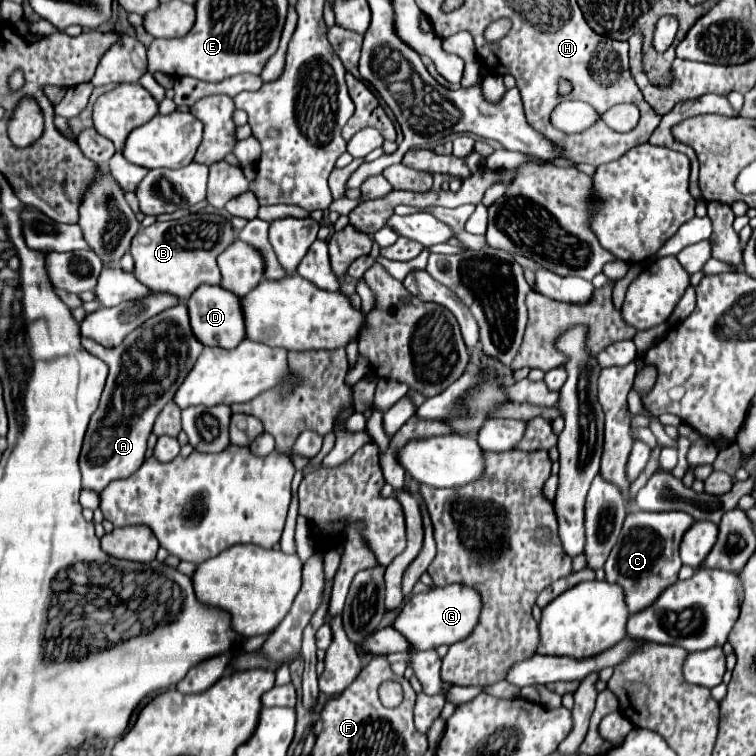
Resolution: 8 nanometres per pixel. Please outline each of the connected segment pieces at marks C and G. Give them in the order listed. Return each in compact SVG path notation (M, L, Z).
M632 511L622 527L622 533L604 565L606 581L622 587L626 597L626 607L630 613L638 613L656 597L678 581L678 571L682 561L678 557L678 545L686 529L694 523L688 513L668 511L668 513L648 513L648 511Z
M446 585L446 587L434 587L426 593L416 593L410 597L410 601L404 603L398 617L392 621L390 627L394 627L398 633L402 633L410 645L410 653L436 649L438 645L452 645L456 641L466 639L474 625L478 623L482 609L482 601L476 589L470 589L466 585Z

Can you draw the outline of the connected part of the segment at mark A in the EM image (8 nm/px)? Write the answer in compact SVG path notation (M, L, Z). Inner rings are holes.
M180 303L172 309L158 313L156 317L142 323L120 347L102 347L92 339L82 339L82 347L102 359L110 373L96 413L90 419L82 455L82 487L102 491L110 481L130 477L144 461L146 441L152 433L152 425L162 411L162 407L172 401L174 393L194 367L198 355L202 353L202 343L192 335L188 323L186 305ZM178 361L180 361L180 385L178 381ZM132 401L132 403L124 403Z

